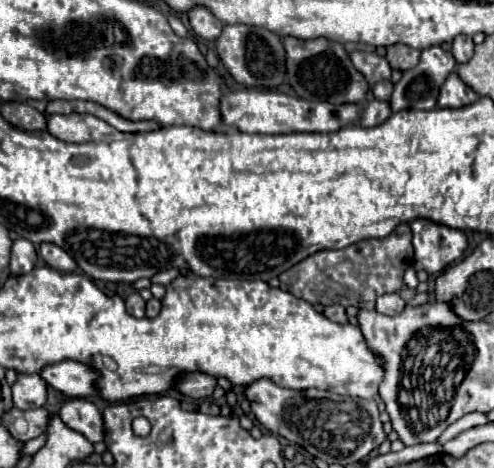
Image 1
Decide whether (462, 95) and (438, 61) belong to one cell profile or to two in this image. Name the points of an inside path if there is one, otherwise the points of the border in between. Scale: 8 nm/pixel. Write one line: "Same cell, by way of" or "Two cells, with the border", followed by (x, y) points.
Two cells, with the border (437, 106), (440, 90), (443, 86), (443, 83), (445, 82), (445, 79), (447, 79), (447, 77), (454, 70), (456, 70)

